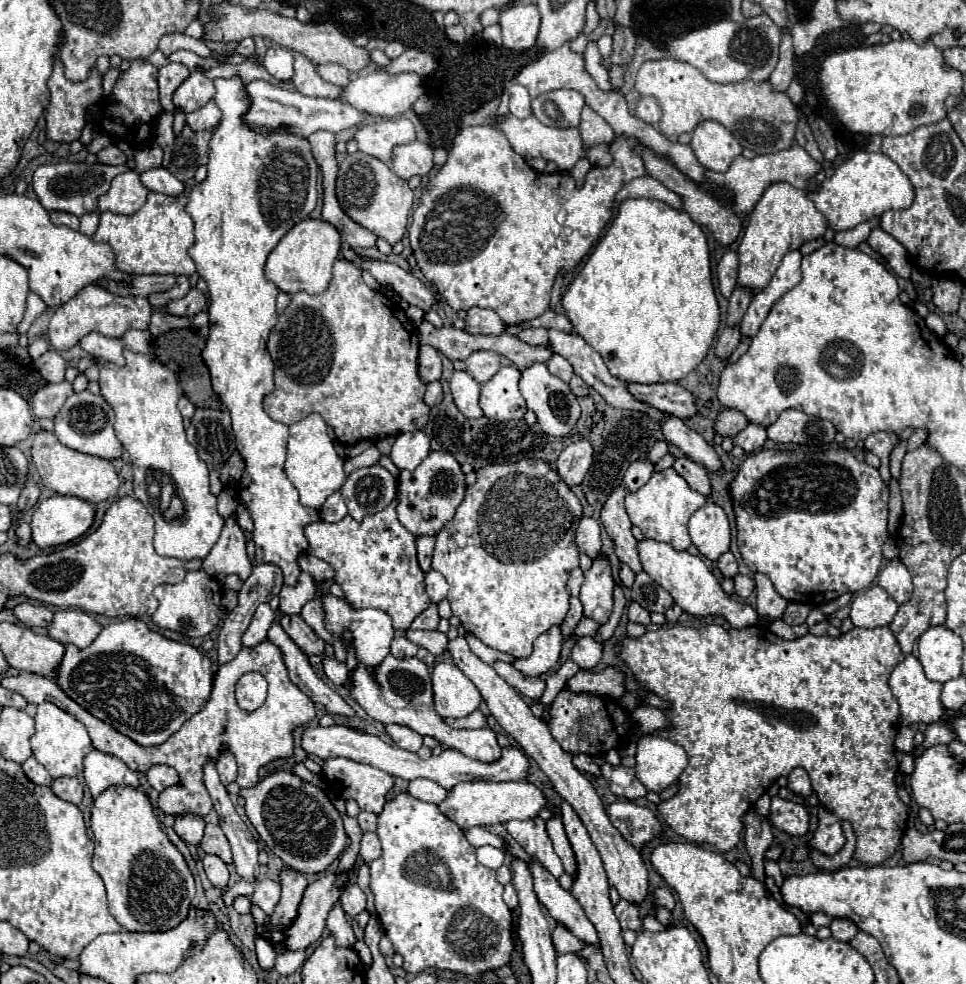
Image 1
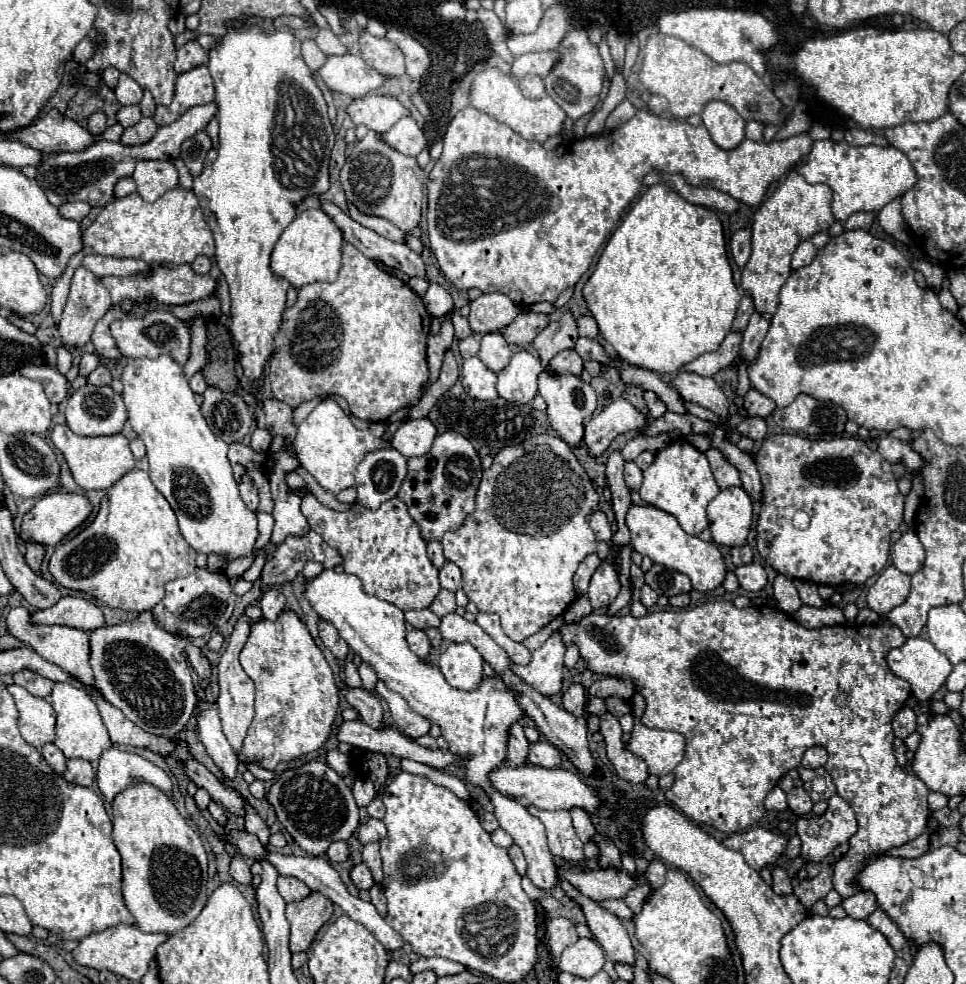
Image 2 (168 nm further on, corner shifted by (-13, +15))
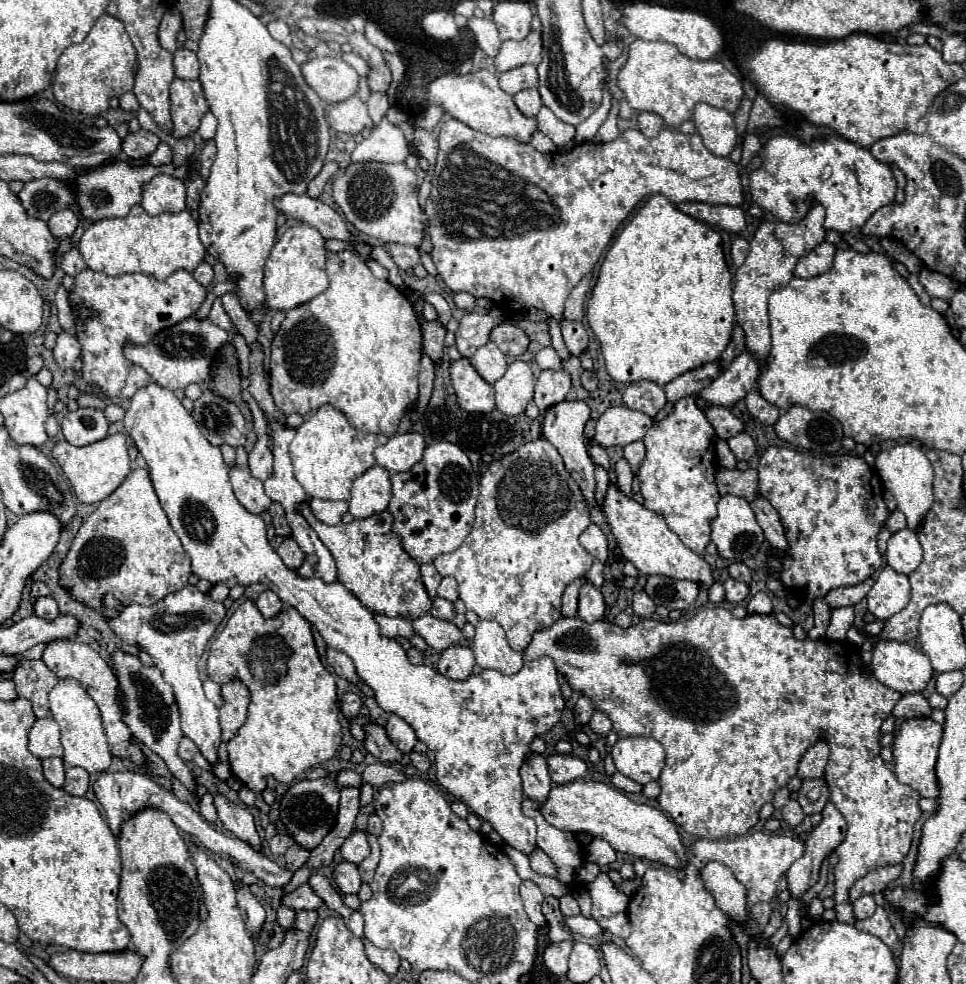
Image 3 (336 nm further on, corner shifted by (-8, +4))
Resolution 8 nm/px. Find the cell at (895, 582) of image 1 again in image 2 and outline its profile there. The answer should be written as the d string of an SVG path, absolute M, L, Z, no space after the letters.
M909 529L897 543L891 545L891 559L893 565L907 575L915 575L923 567L925 551L913 529Z

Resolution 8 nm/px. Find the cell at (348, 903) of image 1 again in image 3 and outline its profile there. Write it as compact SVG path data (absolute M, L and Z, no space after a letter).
M342 862L334 868L332 872L336 886L340 888L342 894L356 894L360 890L360 874L358 874L358 866L350 864L350 862Z

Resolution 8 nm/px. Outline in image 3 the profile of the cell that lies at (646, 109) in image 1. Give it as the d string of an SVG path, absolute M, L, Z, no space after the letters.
M642 112L638 114L638 130L646 136L646 138L654 138L658 136L658 132L662 130L664 122L658 114L652 114L652 112Z

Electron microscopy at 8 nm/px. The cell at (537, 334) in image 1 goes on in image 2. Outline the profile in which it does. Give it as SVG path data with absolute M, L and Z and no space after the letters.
M521 313L515 317L511 325L503 329L503 337L511 345L527 345L535 339L539 331L549 325L549 317L543 313Z

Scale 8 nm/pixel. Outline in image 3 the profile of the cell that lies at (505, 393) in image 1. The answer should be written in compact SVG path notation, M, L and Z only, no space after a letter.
M510 362L506 374L494 384L496 408L506 416L518 416L534 396L534 376L526 362Z

